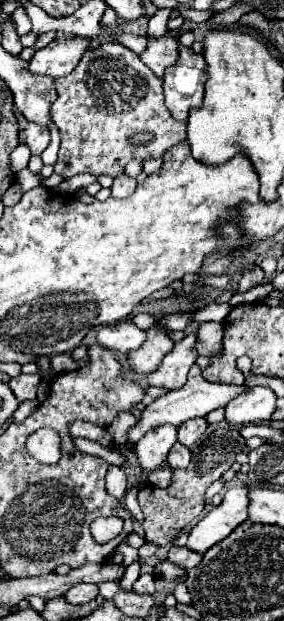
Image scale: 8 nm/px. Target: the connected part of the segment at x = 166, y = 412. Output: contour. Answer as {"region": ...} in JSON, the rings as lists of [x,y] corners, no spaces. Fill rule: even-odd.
{"region":[[[194,364],[194,366],[190,368],[188,382],[184,384],[184,388],[172,390],[172,392],[168,392],[166,396],[154,400],[150,406],[146,406],[146,410],[142,412],[142,420],[128,432],[128,442],[138,442],[150,428],[156,428],[156,426],[162,426],[162,424],[180,426],[180,424],[184,424],[184,422],[190,420],[190,418],[206,416],[208,412],[226,406],[234,396],[238,396],[238,394],[242,394],[242,392],[246,392],[244,386],[234,386],[234,384],[230,384],[230,386],[228,386],[228,384],[212,384],[212,382],[204,380],[200,366]]]}

